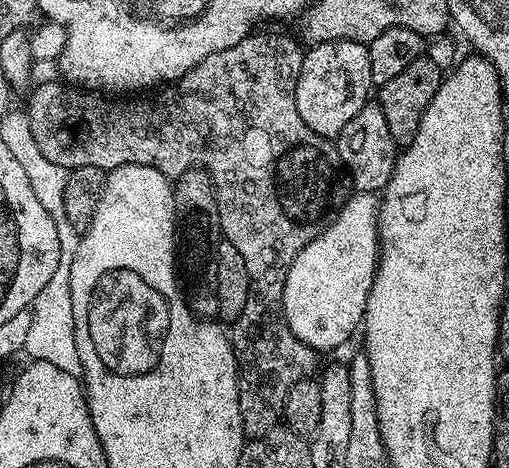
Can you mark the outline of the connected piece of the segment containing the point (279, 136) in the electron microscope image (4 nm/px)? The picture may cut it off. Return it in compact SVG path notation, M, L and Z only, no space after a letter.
M252 32L247 37L233 44L233 48L225 48L221 52L213 52L205 56L195 67L185 76L181 76L179 81L174 84L167 84L162 87L152 98L139 98L134 100L112 100L107 96L100 96L95 92L80 92L74 85L59 82L43 82L31 94L31 99L25 105L25 113L29 120L29 128L33 128L33 140L37 140L37 148L48 160L53 160L53 164L63 166L67 170L76 170L82 166L89 168L101 168L105 172L110 172L121 168L125 164L145 164L146 166L179 166L178 168L205 168L211 175L211 183L215 189L215 199L217 200L217 212L219 213L219 223L223 229L222 237L245 256L245 268L249 271L249 300L245 300L245 308L241 308L241 316L237 316L235 322L230 323L229 337L233 351L233 361L239 370L239 407L241 408L241 424L243 433L248 439L260 438L265 436L275 426L280 425L283 416L283 405L285 396L293 384L297 384L302 378L315 378L320 369L320 355L309 344L301 344L297 336L289 328L289 324L283 315L283 289L285 288L285 276L293 264L293 260L323 231L331 225L341 212L341 208L346 204L349 197L349 178L343 168L343 161L339 158L338 145L330 138L322 138L305 120L301 120L301 112L297 112L297 100L295 99L295 89L297 80L301 72L303 63L304 47L298 41L294 42L291 38L286 38L283 34L258 34Z

